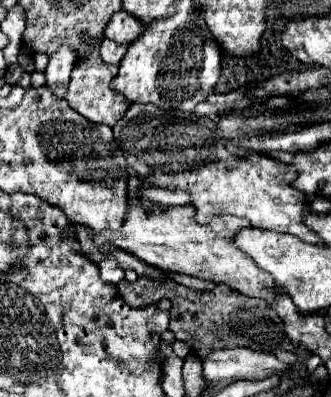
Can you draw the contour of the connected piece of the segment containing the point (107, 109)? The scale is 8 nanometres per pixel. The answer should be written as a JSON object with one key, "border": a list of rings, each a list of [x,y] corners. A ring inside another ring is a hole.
{"border":[[[86,38],[86,42],[92,44],[92,54],[90,54],[84,62],[78,62],[78,64],[74,66],[74,70],[72,70],[72,80],[70,80],[70,84],[68,84],[68,92],[66,92],[64,98],[66,98],[66,102],[68,102],[76,112],[80,112],[84,118],[88,118],[88,120],[92,120],[92,122],[98,122],[98,124],[114,126],[118,120],[124,118],[126,110],[130,108],[130,102],[128,102],[124,96],[120,96],[120,94],[116,94],[116,92],[110,90],[110,82],[112,82],[112,78],[116,76],[116,68],[118,68],[118,66],[114,66],[114,64],[104,64],[104,62],[100,60],[98,46],[96,46],[96,42],[94,42],[92,38]]]}

